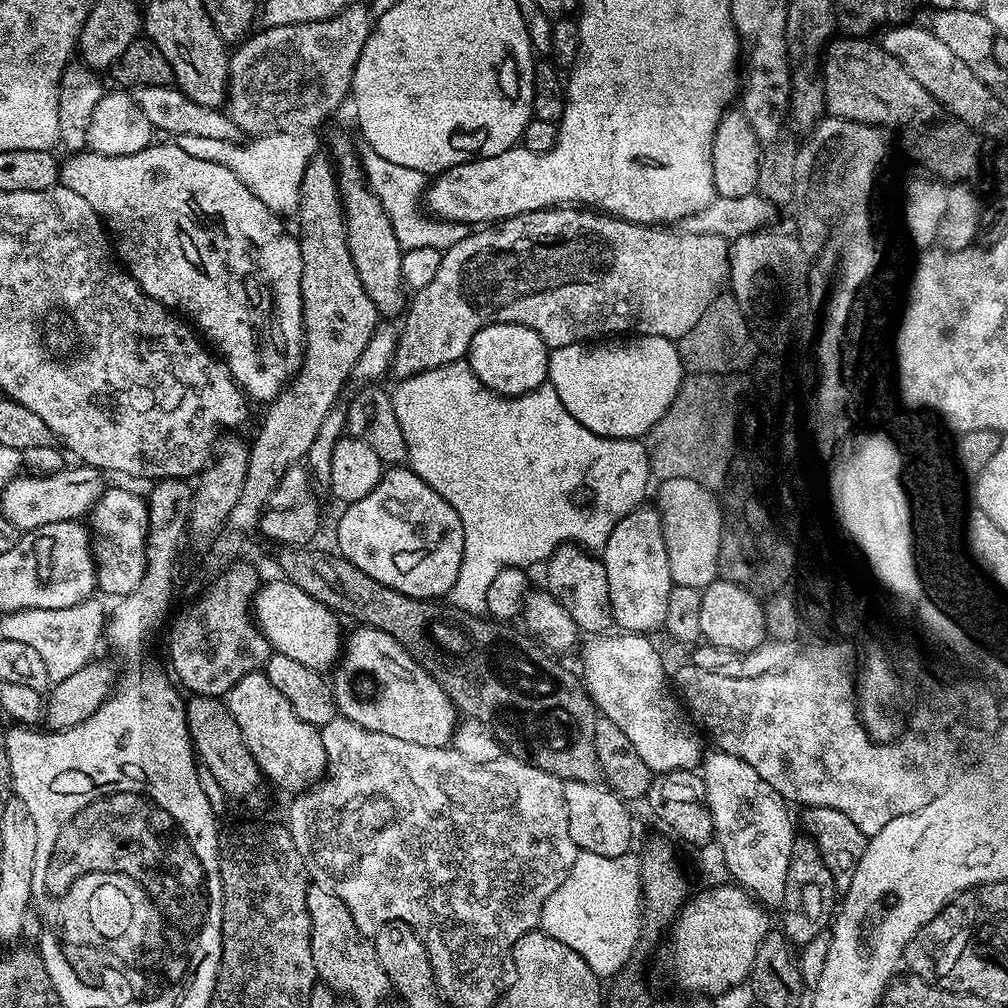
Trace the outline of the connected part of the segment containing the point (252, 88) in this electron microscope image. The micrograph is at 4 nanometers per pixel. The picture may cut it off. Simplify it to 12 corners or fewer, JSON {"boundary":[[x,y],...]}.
{"boundary":[[374,20],[264,28],[228,57],[249,137],[316,128],[352,91]]}

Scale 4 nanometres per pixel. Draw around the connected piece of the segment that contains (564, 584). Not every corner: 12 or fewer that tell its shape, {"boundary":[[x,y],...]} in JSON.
{"boundary":[[557,548],[546,591],[577,629],[613,627],[603,559]]}

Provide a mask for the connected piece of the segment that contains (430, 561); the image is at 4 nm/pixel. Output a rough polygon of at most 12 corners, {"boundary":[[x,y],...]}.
{"boundary":[[389,467],[336,528],[339,555],[419,600],[451,593],[462,518]]}

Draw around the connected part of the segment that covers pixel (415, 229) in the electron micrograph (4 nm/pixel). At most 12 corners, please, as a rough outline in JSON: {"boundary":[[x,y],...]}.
{"boundary":[[365,144],[366,183],[402,249],[445,252],[467,225],[428,217],[424,172],[395,165]]}

